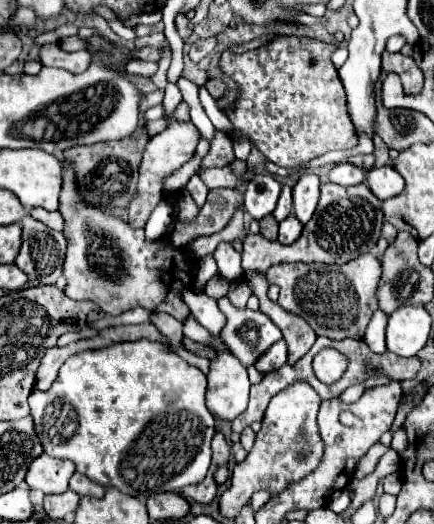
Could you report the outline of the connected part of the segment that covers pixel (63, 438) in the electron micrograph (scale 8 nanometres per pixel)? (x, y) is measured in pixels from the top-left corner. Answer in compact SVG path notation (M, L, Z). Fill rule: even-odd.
M138 339L70 357L60 367L60 375L52 389L46 393L32 391L28 403L38 439L48 455L70 459L74 461L76 471L92 481L112 485L126 495L146 501L154 493L196 485L206 477L212 457L210 441L214 437L214 417L204 403L204 395L206 375L200 369L188 365L160 341Z

